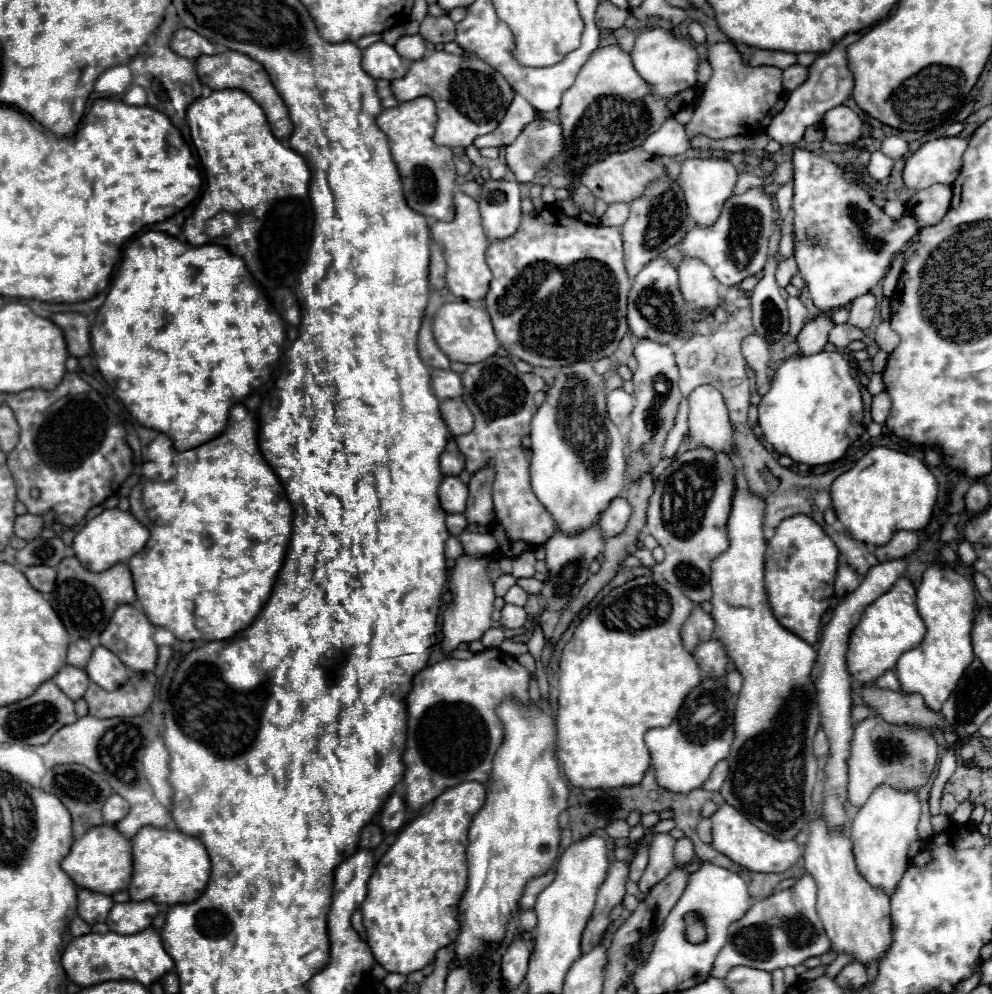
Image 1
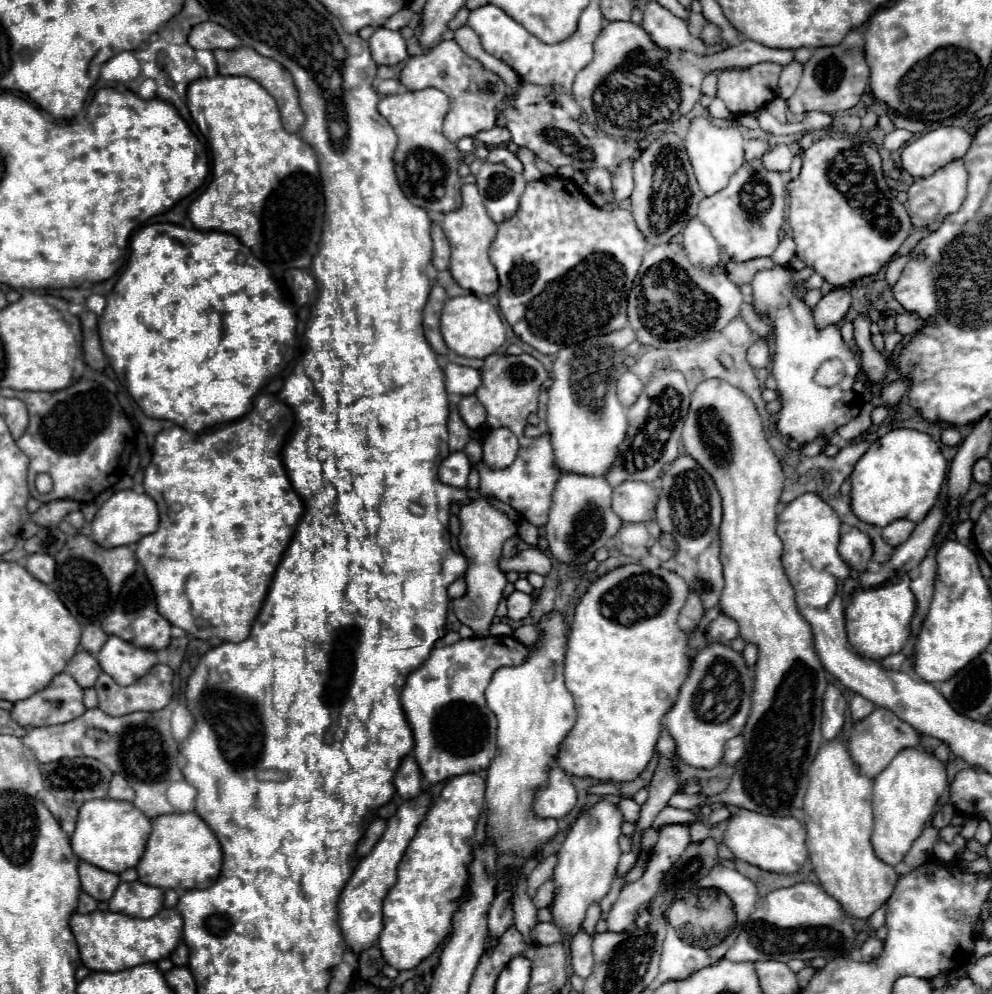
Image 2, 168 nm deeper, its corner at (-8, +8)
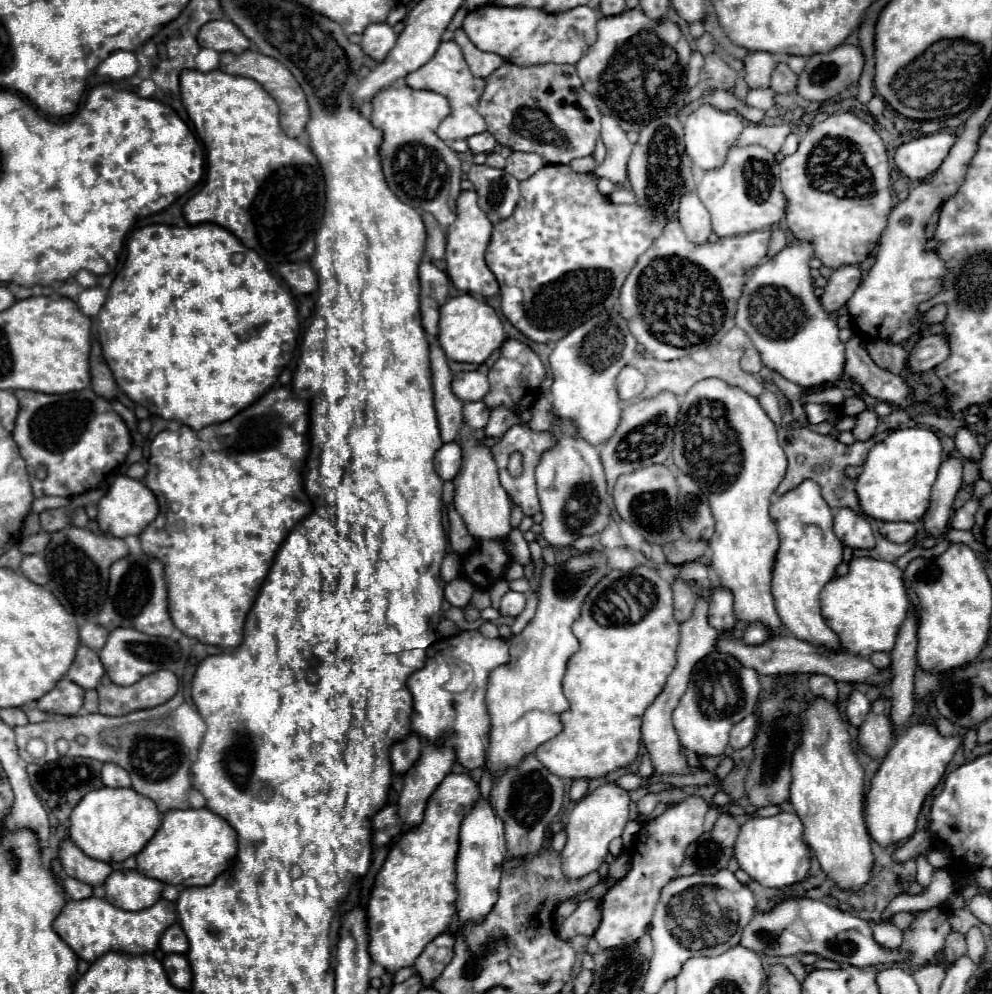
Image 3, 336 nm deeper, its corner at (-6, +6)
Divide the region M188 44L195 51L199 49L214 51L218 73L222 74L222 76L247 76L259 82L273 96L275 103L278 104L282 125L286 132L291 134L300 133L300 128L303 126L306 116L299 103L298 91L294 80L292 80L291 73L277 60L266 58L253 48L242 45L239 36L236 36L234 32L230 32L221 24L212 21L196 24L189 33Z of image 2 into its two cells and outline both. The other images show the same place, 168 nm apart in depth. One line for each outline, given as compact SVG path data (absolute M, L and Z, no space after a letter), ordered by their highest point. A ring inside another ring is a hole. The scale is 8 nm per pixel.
M206 21L196 24L191 29L188 36L188 44L195 51L199 49L218 50L218 49L235 49L242 46L242 40L234 32L230 32L221 24Z
M244 45L235 49L215 50L214 57L216 58L218 73L222 76L247 76L259 82L273 96L275 103L278 104L282 125L286 132L291 134L300 133L300 128L303 126L306 116L299 103L298 91L291 73L282 64L279 64L277 60L266 58L253 48Z

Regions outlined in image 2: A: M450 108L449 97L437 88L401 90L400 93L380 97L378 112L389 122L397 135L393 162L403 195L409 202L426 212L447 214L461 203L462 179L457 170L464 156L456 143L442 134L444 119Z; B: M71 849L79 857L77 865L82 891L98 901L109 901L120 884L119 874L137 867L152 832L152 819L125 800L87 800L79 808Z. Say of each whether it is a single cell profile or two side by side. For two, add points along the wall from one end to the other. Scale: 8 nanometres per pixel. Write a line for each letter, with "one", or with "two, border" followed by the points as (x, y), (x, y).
A: one
B: two, border (80, 860), (88, 861), (118, 874)

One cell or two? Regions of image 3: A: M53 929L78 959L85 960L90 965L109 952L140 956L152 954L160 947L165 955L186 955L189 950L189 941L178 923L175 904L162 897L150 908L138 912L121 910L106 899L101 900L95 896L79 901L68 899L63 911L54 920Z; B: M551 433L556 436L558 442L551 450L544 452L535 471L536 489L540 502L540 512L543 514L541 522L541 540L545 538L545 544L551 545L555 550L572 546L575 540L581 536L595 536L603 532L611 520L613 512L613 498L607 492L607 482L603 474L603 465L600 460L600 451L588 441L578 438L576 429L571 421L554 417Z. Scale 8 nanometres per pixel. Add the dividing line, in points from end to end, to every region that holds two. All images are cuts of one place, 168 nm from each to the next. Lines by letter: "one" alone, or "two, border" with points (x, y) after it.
A: two, border (177, 923), (173, 923), (162, 934), (158, 941), (159, 946)
B: one

